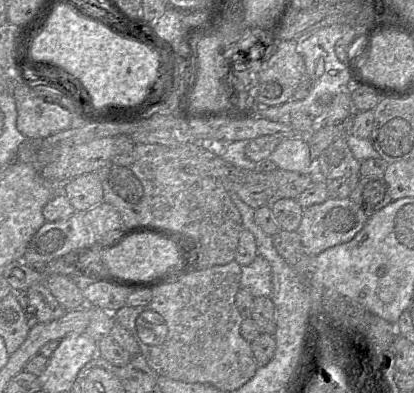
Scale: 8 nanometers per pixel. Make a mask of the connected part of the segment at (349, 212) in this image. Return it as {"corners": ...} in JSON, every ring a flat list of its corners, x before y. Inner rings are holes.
{"corners":[[329,198,321,204,315,204,304,209,296,233,300,237,304,251,311,256,317,256,328,248,352,240,363,228,367,219,367,215,349,198]]}

